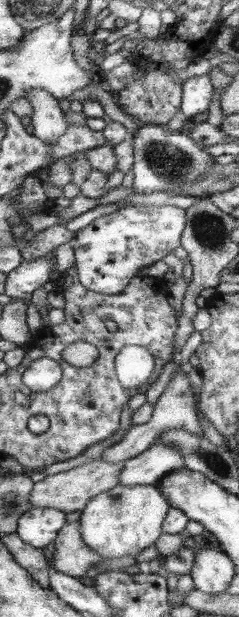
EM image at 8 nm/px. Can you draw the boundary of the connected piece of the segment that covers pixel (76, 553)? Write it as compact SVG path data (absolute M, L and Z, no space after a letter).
M78 521L63 526L53 547L55 552L51 569L77 578L85 575L87 569L105 558L95 553L94 549L82 540L81 525Z

